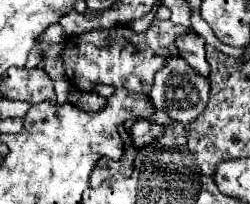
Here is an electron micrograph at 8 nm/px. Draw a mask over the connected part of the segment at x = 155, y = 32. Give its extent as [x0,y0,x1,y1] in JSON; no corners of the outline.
[64,20,192,94]

